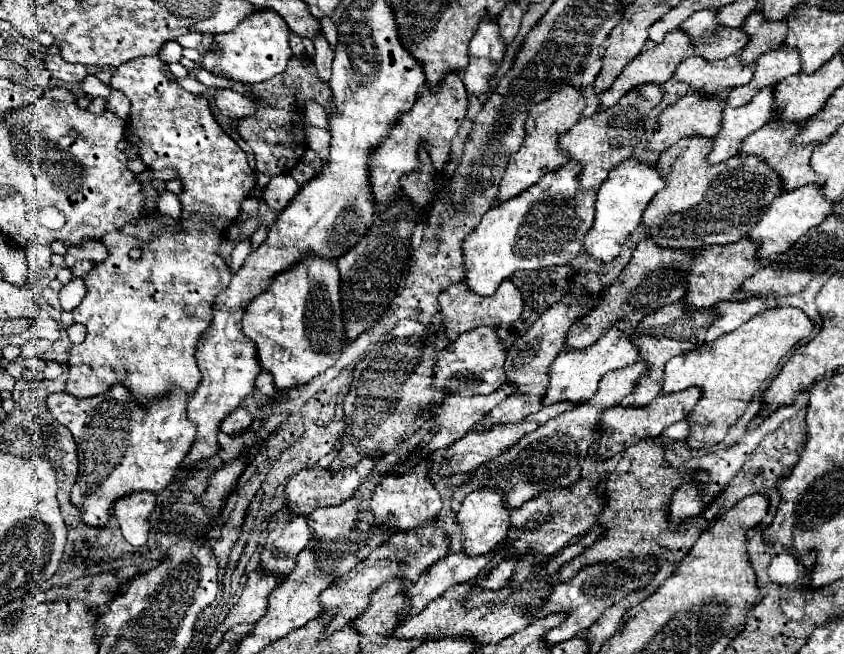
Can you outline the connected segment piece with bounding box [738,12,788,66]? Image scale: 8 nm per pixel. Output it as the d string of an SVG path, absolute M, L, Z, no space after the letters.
M752 12L744 24L742 30L750 36L748 44L738 52L738 58L744 66L752 64L758 56L776 50L784 42L784 34L788 32L786 20L782 22L768 22L762 12Z

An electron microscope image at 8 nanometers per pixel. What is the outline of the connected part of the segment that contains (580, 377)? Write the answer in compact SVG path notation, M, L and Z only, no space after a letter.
M610 328L596 344L592 344L588 350L562 350L558 354L558 358L552 362L550 370L548 370L548 386L546 392L540 400L542 406L548 404L556 404L556 402L584 402L588 398L592 398L592 394L598 388L600 378L610 372L610 370L620 370L626 366L632 366L638 360L638 350L630 344L630 340L626 336L622 336L616 328Z

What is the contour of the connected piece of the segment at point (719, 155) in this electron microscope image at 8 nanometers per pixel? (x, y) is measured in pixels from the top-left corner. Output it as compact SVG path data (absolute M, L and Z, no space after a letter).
M772 88L760 90L746 106L730 108L726 106L722 112L720 132L712 138L712 152L706 156L708 164L720 164L738 154L740 142L760 130L774 118L774 100Z

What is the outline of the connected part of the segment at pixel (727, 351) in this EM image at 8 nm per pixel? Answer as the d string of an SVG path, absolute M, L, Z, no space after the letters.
M782 306L754 316L734 332L708 342L706 346L702 346L702 350L674 356L664 366L662 394L680 392L690 386L698 386L702 390L702 396L694 406L702 408L702 412L692 410L692 414L688 416L690 436L682 444L690 450L696 450L722 442L728 428L744 414L752 396L776 372L780 360L794 348L800 338L810 336L812 328L814 324L800 308Z

